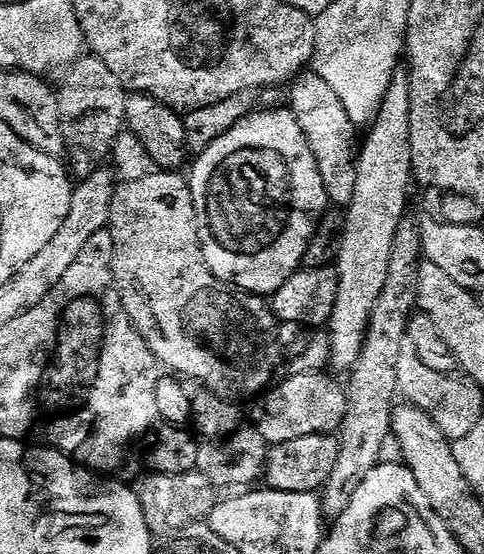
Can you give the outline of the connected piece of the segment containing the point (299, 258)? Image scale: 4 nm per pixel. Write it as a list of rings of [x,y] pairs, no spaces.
[[[283,109],[283,111],[258,111],[255,115],[254,112],[247,114],[246,118],[239,119],[234,126],[227,127],[222,134],[215,137],[195,159],[198,160],[195,161],[194,168],[188,171],[188,182],[198,222],[198,244],[202,247],[206,263],[216,277],[220,277],[224,282],[231,283],[242,291],[250,291],[253,295],[263,297],[273,296],[274,292],[280,289],[280,285],[284,285],[286,278],[299,270],[306,256],[306,247],[310,243],[310,234],[314,232],[314,224],[328,207],[324,181],[320,177],[320,169],[316,169],[316,157],[312,157],[312,149],[293,111]]]

